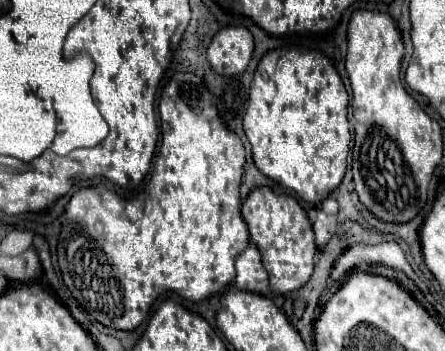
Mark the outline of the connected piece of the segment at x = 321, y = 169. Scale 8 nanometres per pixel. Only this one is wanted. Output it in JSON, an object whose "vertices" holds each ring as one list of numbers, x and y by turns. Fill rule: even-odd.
{"vertices":[[297,48,267,52,255,70,249,90,249,106,243,120,243,128,253,150,253,162,259,172,277,184,297,192,297,196,307,204,319,206,345,176,351,140,347,104,349,96,337,70,321,52]]}

